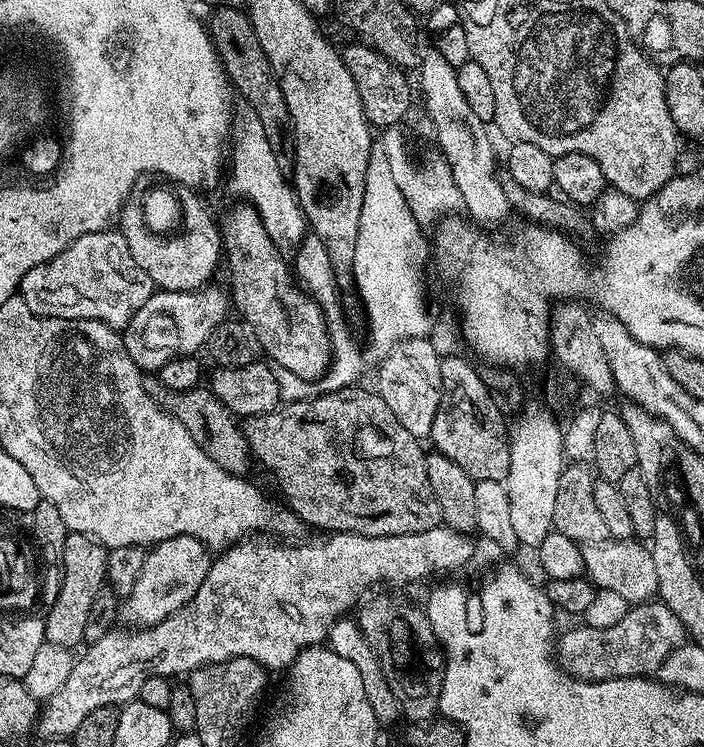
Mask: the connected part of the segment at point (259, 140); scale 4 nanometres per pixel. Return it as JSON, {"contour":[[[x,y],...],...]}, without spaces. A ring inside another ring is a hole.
{"contour":[[[241,103],[234,112],[234,143],[230,148],[232,180],[236,184],[248,184],[248,196],[253,200],[249,201],[259,212],[264,228],[269,238],[276,243],[276,247],[292,250],[306,235],[306,221],[296,197],[296,190],[292,187],[285,169],[280,167],[278,152],[272,148],[275,148],[273,141],[268,139],[258,114],[249,104]]]}

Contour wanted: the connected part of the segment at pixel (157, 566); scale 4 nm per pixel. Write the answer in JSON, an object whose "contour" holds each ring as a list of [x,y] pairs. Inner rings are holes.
{"contour":[[[193,536],[170,538],[155,545],[145,555],[142,562],[142,574],[138,574],[138,582],[134,582],[134,590],[123,597],[118,613],[125,625],[136,628],[149,628],[162,622],[167,616],[172,616],[186,602],[194,598],[198,586],[202,586],[202,578],[210,570],[214,556],[209,548]]]}

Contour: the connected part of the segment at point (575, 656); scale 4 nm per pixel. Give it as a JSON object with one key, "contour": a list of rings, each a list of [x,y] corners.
{"contour":[[[640,602],[629,607],[628,613],[621,621],[614,622],[614,626],[605,628],[590,628],[579,626],[572,628],[569,632],[561,631],[554,644],[554,655],[560,669],[568,676],[579,680],[585,680],[593,684],[603,680],[617,680],[618,678],[630,678],[631,676],[651,677],[659,673],[662,662],[670,658],[674,650],[678,650],[686,642],[686,633],[678,614],[670,610],[663,602]]]}

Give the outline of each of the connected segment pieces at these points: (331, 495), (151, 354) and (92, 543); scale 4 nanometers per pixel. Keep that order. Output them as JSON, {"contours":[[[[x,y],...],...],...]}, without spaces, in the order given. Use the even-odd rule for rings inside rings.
{"contours":[[[[351,386],[336,389],[333,392],[320,392],[305,400],[293,400],[281,403],[270,412],[265,412],[258,416],[247,417],[243,421],[242,431],[244,437],[248,439],[248,451],[253,457],[256,456],[272,471],[274,479],[280,483],[280,488],[284,491],[283,499],[287,507],[291,508],[309,529],[321,528],[324,534],[335,534],[337,532],[353,532],[363,536],[393,536],[394,534],[418,534],[422,530],[441,527],[440,507],[434,498],[434,490],[430,490],[430,478],[426,474],[426,452],[420,449],[421,441],[406,426],[394,418],[390,411],[390,406],[382,402],[379,392],[360,388],[361,386]]],[[[205,286],[191,292],[153,291],[152,297],[130,318],[122,330],[126,354],[134,358],[141,370],[148,374],[159,373],[166,362],[179,356],[190,356],[207,345],[210,334],[230,316],[230,296],[220,288]]],[[[77,532],[68,533],[62,553],[64,573],[58,577],[60,589],[54,603],[47,605],[44,616],[44,638],[47,643],[69,650],[75,649],[75,644],[78,646],[84,644],[90,606],[94,602],[94,597],[98,595],[98,590],[106,586],[108,554],[109,549],[99,544],[93,536]]]]}

